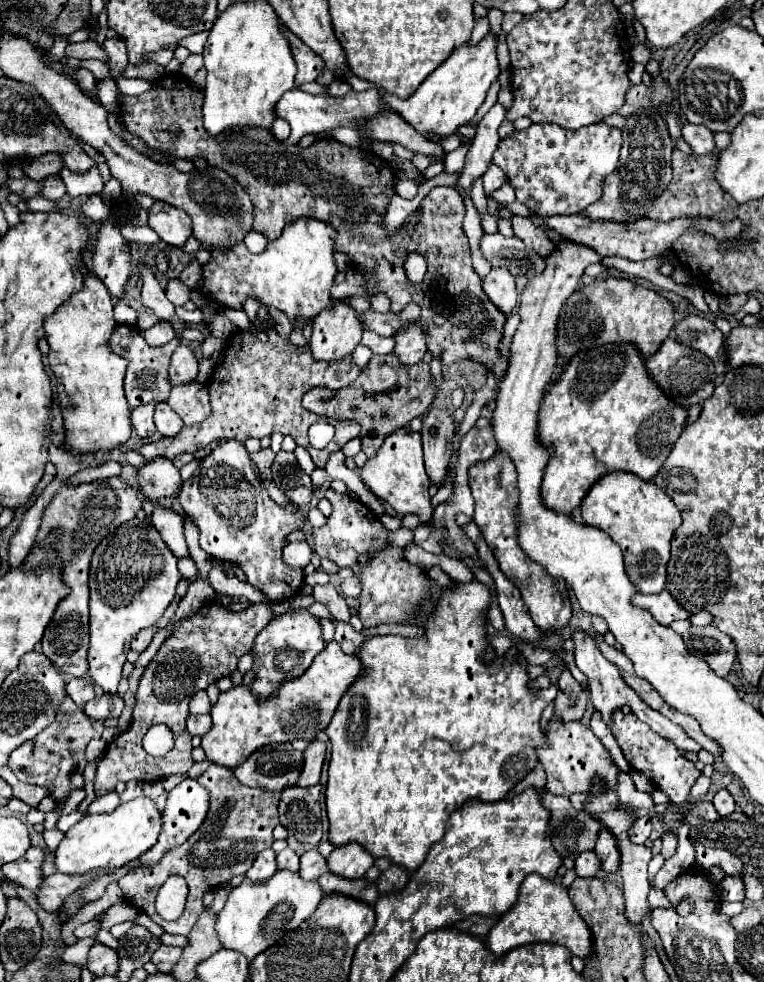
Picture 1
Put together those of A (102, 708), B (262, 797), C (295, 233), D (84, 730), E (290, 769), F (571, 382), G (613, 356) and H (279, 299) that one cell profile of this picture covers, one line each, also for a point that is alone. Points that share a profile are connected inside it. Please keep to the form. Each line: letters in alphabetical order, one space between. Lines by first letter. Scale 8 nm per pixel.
A
B
C H
D
E
F G

